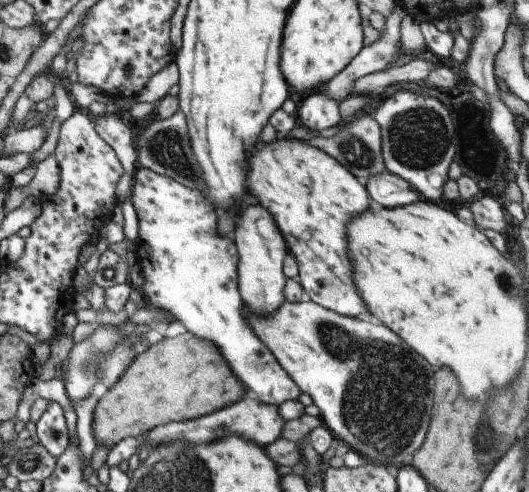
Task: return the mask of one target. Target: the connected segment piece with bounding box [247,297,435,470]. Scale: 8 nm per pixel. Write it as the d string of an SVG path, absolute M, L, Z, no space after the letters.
M303 297L299 302L287 302L283 300L283 304L269 316L265 316L265 320L261 320L261 316L253 318L249 314L247 318L251 322L251 330L255 330L255 334L259 336L259 340L265 344L265 348L273 354L273 358L277 360L279 366L289 375L289 378L297 385L300 392L305 392L311 398L311 401L317 406L319 412L319 418L329 431L330 434L340 440L340 443L347 444L351 451L355 451L360 454L369 463L383 465L389 467L392 470L399 468L401 465L409 464L412 461L413 454L423 444L428 424L430 423L430 416L433 402L433 374L435 374L435 368L432 367L424 358L421 358L420 354L413 352L407 344L397 336L393 334L387 326L379 324L373 318L361 318L341 316L337 312L327 310L315 302L311 302L306 297Z

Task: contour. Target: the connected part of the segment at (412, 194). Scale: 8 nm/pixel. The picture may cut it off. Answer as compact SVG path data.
M389 171L369 176L364 187L372 205L387 209L405 206L421 198L419 192L409 182Z

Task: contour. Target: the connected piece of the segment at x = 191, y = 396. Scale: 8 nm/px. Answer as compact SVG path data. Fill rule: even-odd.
M191 332L174 337L155 337L151 344L131 361L121 378L98 400L91 420L93 438L96 444L109 451L121 439L141 436L145 431L166 425L171 420L186 421L209 414L217 408L233 404L243 394L243 384L239 384L239 380L231 374L223 358L219 358L219 352L211 344L211 340L207 342L203 338L195 338Z

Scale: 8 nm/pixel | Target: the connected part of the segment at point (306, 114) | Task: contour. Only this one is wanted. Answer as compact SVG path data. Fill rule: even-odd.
M313 92L297 99L296 103L299 122L314 134L341 123L337 110L339 102L333 98L327 98L325 92Z

